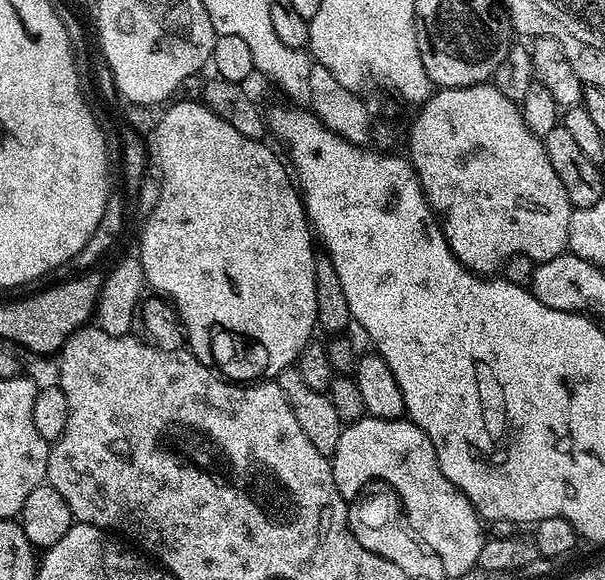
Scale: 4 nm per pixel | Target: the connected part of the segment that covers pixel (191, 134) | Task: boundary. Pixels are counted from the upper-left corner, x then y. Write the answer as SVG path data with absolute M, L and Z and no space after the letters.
M200 99L181 100L178 104L170 103L164 109L165 113L161 116L161 121L157 124L157 160L155 156L155 164L161 167L161 193L157 196L157 205L153 208L153 213L149 216L149 221L145 224L145 229L141 232L141 252L139 251L139 259L143 266L143 274L145 275L146 285L154 293L160 294L168 298L173 307L176 308L178 316L181 318L181 324L185 327L185 335L187 337L188 351L192 352L193 357L199 362L212 365L214 369L225 379L234 382L261 382L266 378L276 378L280 372L285 368L290 367L296 361L297 355L305 349L306 344L309 343L311 337L315 332L315 325L317 323L317 307L315 306L315 266L317 265L317 256L313 252L313 244L315 248L315 236L311 231L309 218L305 214L305 206L301 199L301 193L298 185L295 183L294 177L291 175L290 169L272 152L271 149L265 145L261 140L252 140L243 134L239 134L239 130L235 130L235 126L227 126L227 122L223 122L223 118L219 118L207 105Z

